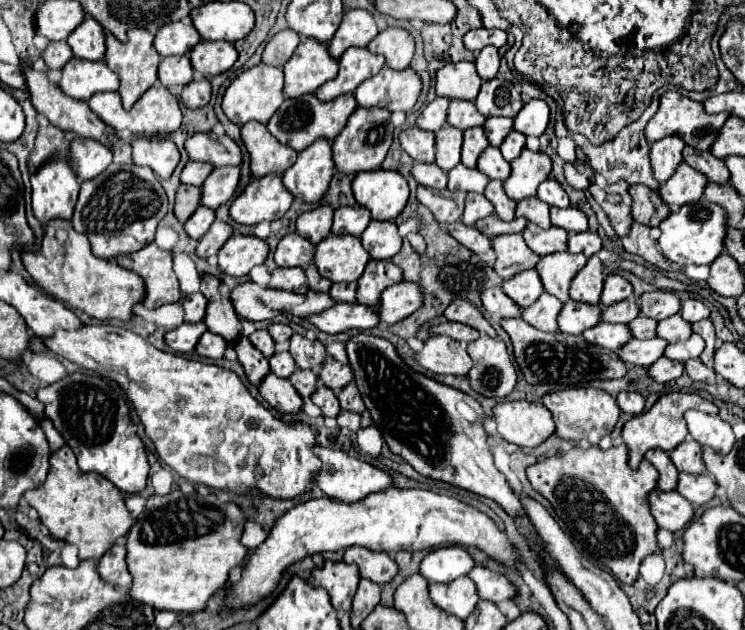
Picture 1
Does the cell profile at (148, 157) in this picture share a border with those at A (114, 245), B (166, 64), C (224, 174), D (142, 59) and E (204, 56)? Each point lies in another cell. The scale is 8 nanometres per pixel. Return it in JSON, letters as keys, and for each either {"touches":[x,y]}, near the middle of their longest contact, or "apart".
{"A":{"touches":[149,168]},"B":"apart","C":"apart","D":"apart","E":"apart"}

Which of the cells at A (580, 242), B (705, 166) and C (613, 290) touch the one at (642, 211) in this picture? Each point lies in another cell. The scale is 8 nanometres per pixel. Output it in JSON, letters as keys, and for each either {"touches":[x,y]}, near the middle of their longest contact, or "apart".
{"A":"apart","B":"apart","C":"apart"}

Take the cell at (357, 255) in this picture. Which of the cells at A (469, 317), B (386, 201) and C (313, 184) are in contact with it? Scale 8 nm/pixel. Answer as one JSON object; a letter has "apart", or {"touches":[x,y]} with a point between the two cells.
{"A":"apart","B":"apart","C":"apart"}

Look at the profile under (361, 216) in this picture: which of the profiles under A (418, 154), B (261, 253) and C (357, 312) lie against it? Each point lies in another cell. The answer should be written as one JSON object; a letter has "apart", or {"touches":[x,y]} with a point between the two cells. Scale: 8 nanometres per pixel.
{"A":"apart","B":"apart","C":"apart"}

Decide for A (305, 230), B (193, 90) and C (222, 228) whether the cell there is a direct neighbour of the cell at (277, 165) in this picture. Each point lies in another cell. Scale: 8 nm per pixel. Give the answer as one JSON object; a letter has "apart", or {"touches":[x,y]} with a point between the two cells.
{"A":"apart","B":"apart","C":"apart"}

